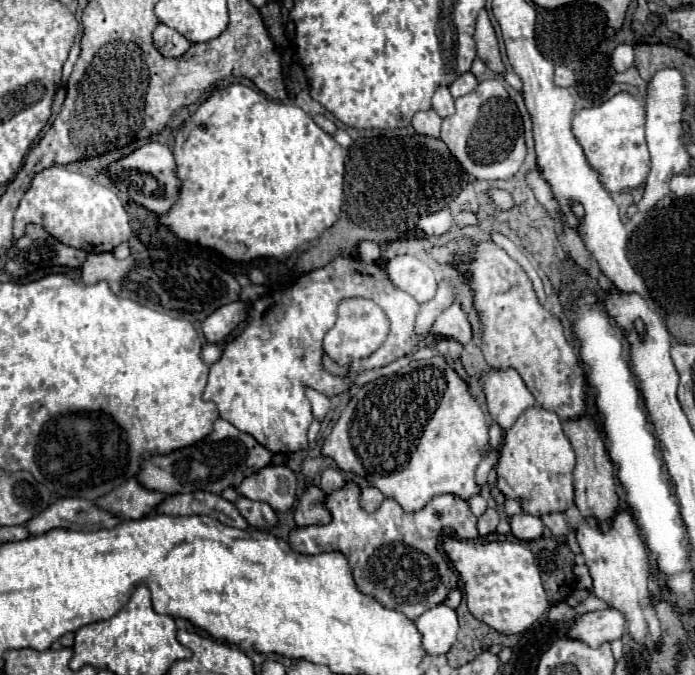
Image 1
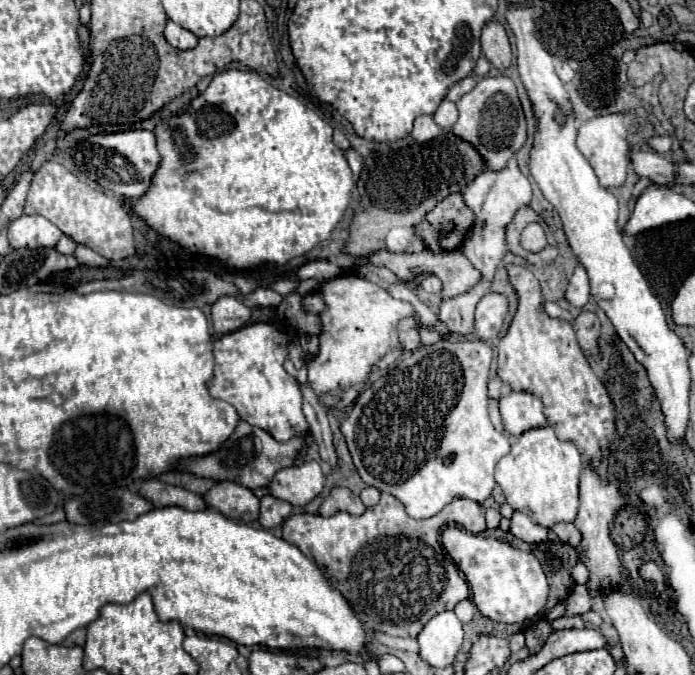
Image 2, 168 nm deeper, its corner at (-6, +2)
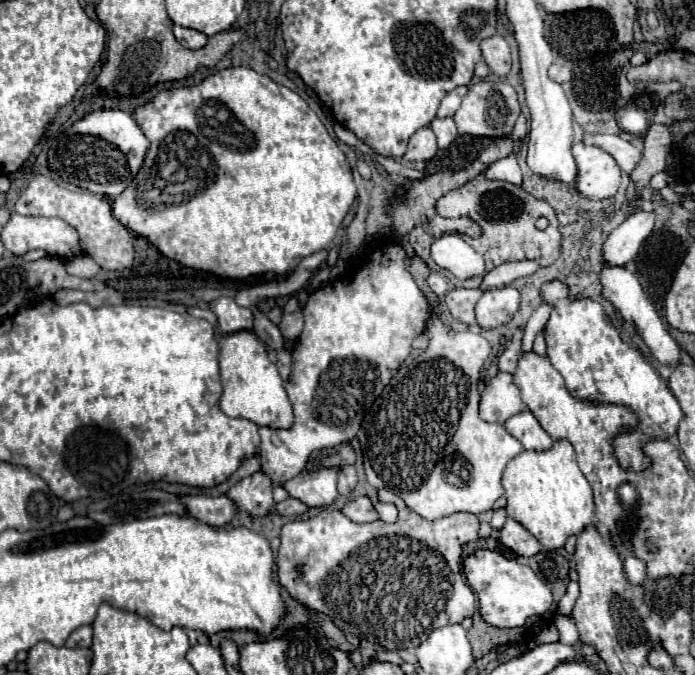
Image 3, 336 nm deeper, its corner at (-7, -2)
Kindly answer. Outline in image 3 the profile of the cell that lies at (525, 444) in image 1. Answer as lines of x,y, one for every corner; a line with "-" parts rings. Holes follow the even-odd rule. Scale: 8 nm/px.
556,440
542,452
520,452
504,468
502,486
506,490
508,516
528,528
548,550
562,548
568,536
580,534
594,520
592,488
576,464
572,444
566,440

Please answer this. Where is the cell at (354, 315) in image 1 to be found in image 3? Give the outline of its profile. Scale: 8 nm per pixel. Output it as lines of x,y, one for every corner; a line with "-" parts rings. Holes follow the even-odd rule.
386,244
376,250
372,258
362,266
362,270
350,280
332,282
310,294
304,308
304,330
296,340
292,352
292,380
286,382
286,390
296,416
294,426
288,430
259,428
261,444
258,456
262,472
272,480
272,486
282,486
286,480
296,478
304,470
308,456
314,450
334,448
340,442
348,442
350,438
354,438
362,424
366,408
372,406
374,398
390,382
400,362
408,358
412,340
424,330
424,324
430,318
430,304
406,270
406,258
408,254
400,244

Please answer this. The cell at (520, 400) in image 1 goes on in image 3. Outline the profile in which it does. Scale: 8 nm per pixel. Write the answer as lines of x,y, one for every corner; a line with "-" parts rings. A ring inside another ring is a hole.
530,410
514,414
506,420
504,426
516,440
520,440
526,450
546,450
552,446
552,438
546,434

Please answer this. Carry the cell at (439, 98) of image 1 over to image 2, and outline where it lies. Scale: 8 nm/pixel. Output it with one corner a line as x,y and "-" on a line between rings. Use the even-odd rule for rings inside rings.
445,98
445,100
439,104
437,112
433,114
433,120
441,126
443,132
449,132
451,126
457,122
457,106

